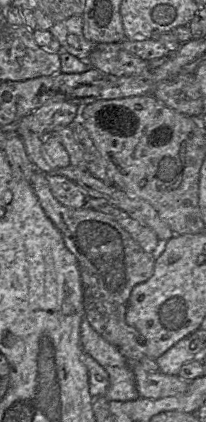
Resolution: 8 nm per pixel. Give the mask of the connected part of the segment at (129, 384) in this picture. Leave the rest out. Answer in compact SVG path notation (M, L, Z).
M83 319L80 325L81 347L84 353L94 358L108 373L108 401L130 401L139 398L131 363L118 348L107 342Z

